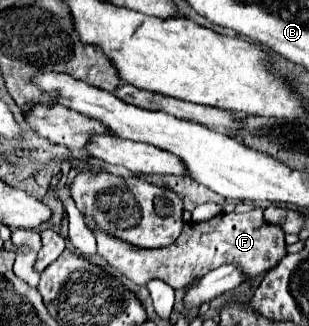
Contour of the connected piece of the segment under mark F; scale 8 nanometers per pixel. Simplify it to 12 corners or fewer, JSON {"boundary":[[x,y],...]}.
{"boundary":[[262,209],[186,223],[160,249],[98,229],[98,253],[128,279],[182,289],[234,263],[250,279],[286,257]]}

